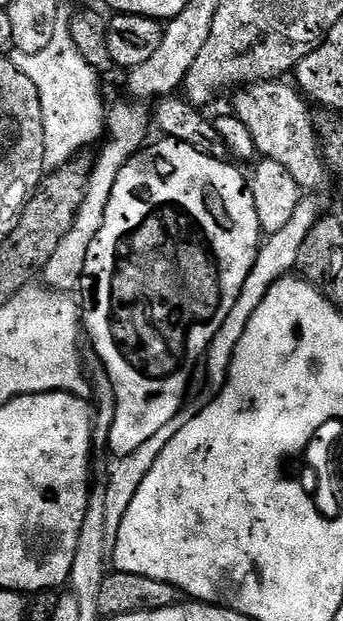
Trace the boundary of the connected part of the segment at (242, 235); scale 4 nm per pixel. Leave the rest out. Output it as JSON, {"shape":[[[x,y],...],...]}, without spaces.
{"shape":[[[161,139],[153,145],[147,144],[123,167],[116,179],[116,187],[112,187],[112,197],[108,199],[108,211],[104,211],[104,227],[92,239],[92,247],[88,247],[88,259],[84,263],[84,275],[80,286],[80,321],[84,326],[85,336],[94,344],[102,365],[106,368],[105,376],[112,383],[116,395],[114,408],[114,422],[110,428],[109,452],[114,457],[123,457],[140,443],[148,443],[160,427],[165,427],[174,416],[180,412],[186,403],[190,387],[190,376],[198,367],[198,362],[206,356],[206,348],[212,343],[216,331],[228,319],[228,311],[236,307],[236,299],[244,287],[244,279],[252,271],[252,263],[256,263],[256,255],[264,234],[260,223],[256,219],[256,203],[252,203],[252,195],[248,184],[247,174],[241,173],[234,165],[229,165],[229,160],[221,157],[210,157],[201,153],[183,141]]]}

